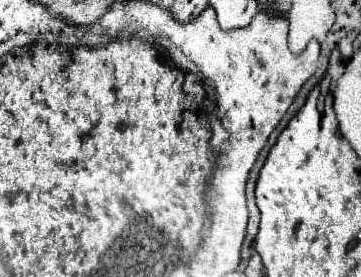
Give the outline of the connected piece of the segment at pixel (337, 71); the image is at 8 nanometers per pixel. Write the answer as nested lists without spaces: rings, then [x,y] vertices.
[[[333,52],[333,56],[331,56],[331,62],[329,62],[329,74],[331,76],[341,76],[345,72],[345,58],[341,56],[341,52]]]

